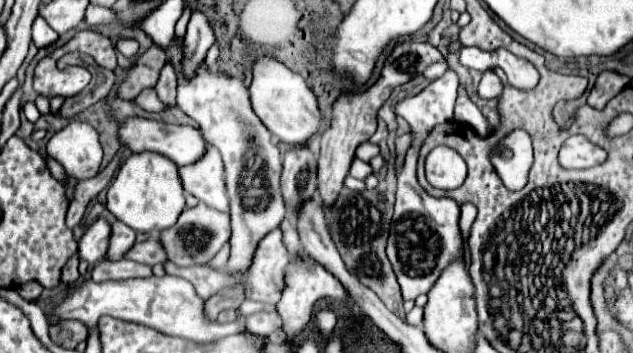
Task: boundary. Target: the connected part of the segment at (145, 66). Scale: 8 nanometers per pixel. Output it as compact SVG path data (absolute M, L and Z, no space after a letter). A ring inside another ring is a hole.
M153 45L149 47L137 61L137 65L127 73L127 77L119 85L119 97L121 99L135 99L143 89L155 87L159 79L159 71L165 65L167 53Z

